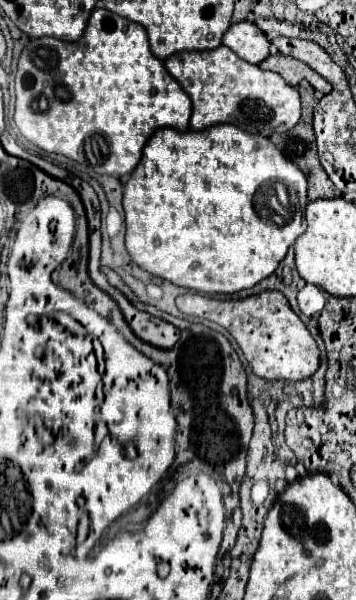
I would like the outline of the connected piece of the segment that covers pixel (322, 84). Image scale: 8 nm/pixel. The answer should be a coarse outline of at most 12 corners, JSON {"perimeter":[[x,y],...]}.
{"perimeter":[[270,54],[262,70],[280,74],[290,86],[308,80],[314,90],[328,94],[332,86],[308,64]]}

